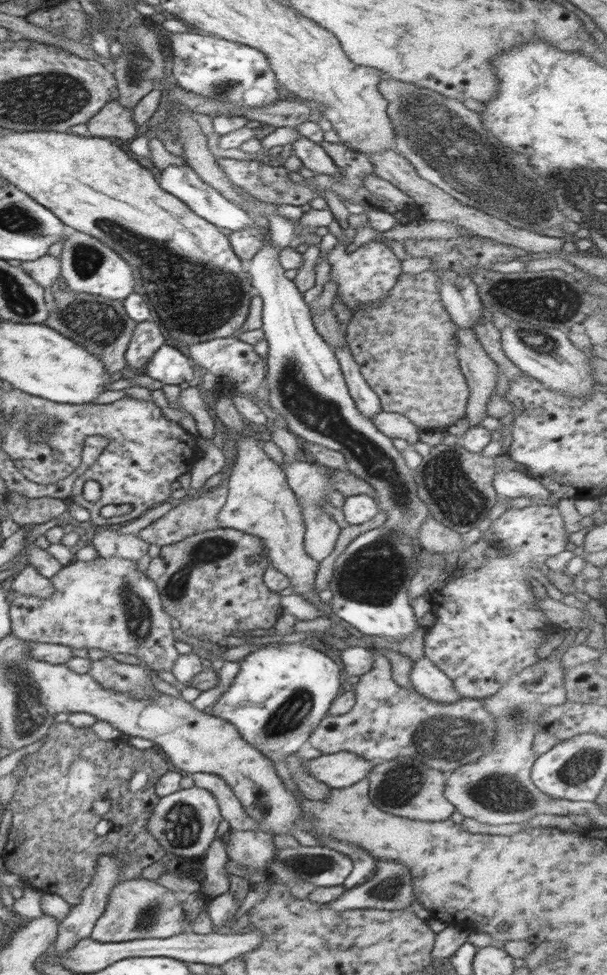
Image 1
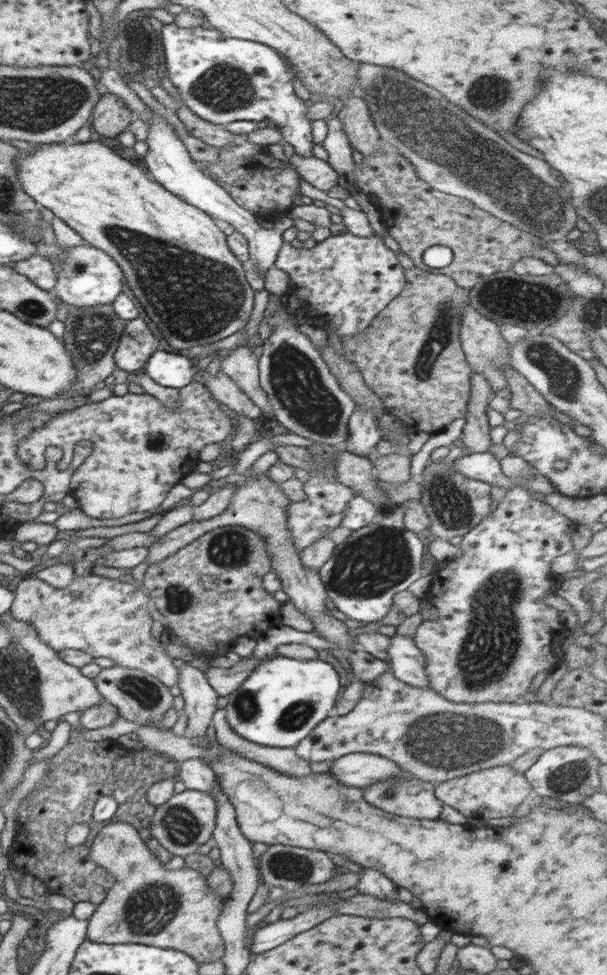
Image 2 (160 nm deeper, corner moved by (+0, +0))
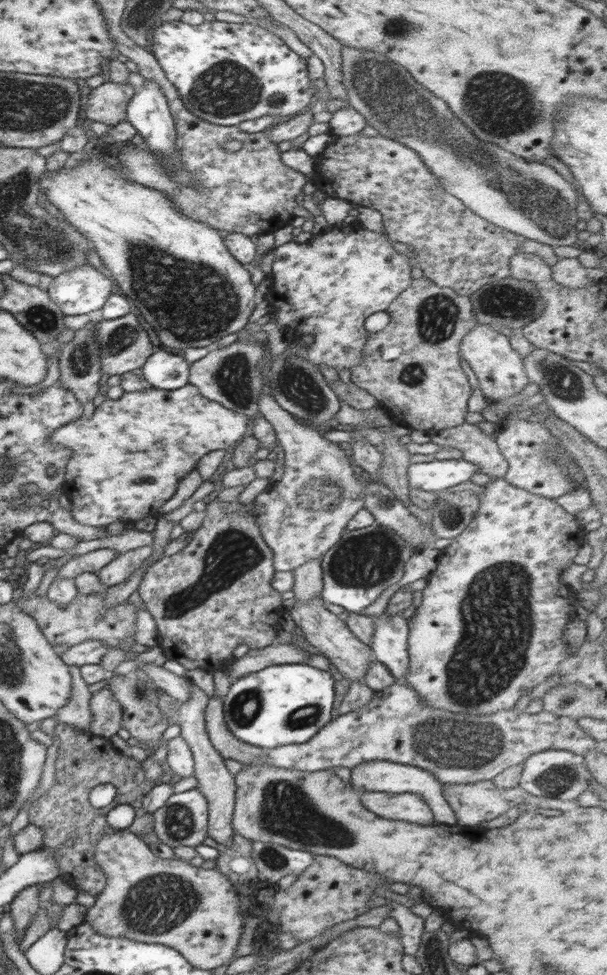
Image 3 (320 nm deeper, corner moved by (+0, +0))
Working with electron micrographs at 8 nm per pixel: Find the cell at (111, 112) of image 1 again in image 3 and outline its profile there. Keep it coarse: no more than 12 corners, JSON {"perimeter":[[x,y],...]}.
{"perimeter":[[105,82],[90,92],[86,119],[126,120],[135,88]]}

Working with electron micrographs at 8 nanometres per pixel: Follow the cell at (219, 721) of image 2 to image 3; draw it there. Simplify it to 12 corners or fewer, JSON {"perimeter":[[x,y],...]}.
{"perimeter":[[209,698],[205,725],[224,759],[257,764],[268,750],[242,742],[225,721],[223,699]]}

